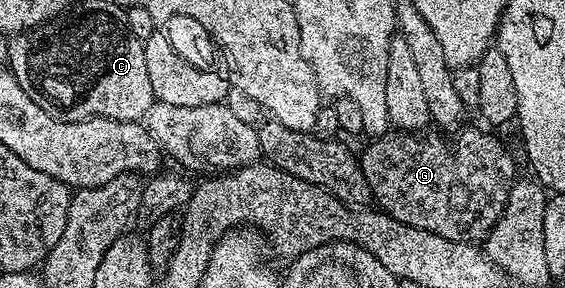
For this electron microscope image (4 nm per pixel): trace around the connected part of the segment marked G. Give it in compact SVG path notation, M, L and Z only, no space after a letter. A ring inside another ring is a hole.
M388 132L372 137L371 142L368 141L364 145L358 155L359 167L365 172L365 180L369 180L374 205L393 220L401 220L401 224L409 224L413 228L421 228L437 236L445 236L445 240L482 243L487 233L497 224L509 200L511 185L517 180L515 158L505 147L495 146L493 139L485 139L479 146L480 152L483 153L483 159L479 162L479 198L471 198L471 190L467 187L466 180L459 175L459 162L455 159L450 144L431 133Z

